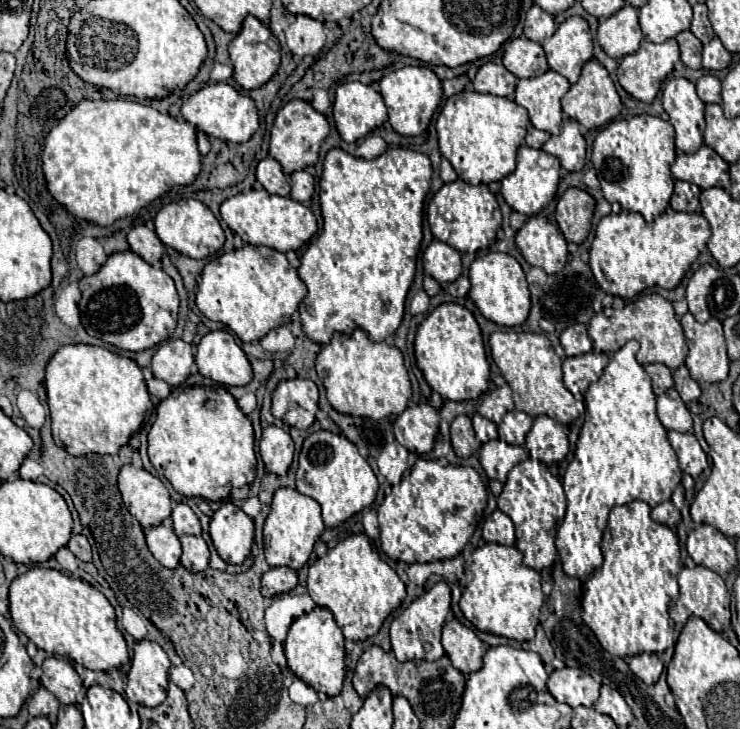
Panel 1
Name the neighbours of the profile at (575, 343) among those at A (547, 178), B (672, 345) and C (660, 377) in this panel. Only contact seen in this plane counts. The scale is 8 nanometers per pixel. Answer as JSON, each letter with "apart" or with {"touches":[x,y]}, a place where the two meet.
{"A":"apart","B":{"touches":[589,337]},"C":"apart"}

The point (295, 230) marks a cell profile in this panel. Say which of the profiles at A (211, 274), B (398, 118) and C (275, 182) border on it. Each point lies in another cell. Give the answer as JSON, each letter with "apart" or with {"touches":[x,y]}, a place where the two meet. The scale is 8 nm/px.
{"A":{"touches":[266,246]},"B":"apart","C":{"touches":[272,193]}}

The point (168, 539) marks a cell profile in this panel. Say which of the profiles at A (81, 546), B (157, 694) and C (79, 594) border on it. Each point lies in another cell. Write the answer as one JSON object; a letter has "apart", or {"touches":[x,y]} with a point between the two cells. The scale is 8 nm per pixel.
{"A":"apart","B":"apart","C":"apart"}

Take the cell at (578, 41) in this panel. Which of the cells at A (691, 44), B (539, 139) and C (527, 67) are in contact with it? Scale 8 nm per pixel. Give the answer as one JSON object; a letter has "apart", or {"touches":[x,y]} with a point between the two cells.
{"A":"apart","B":"apart","C":{"touches":[545,56]}}

